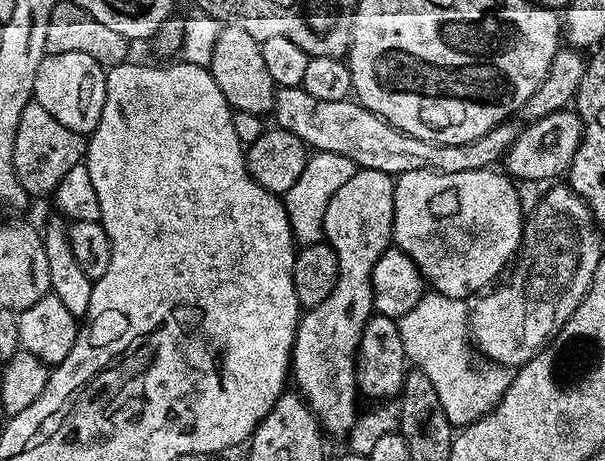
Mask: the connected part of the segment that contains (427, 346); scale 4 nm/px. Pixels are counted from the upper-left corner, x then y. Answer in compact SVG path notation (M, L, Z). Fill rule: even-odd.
M431 290L396 322L407 360L432 381L436 397L440 397L440 405L444 405L444 413L451 425L475 423L501 401L510 384L511 372L501 365L474 368L470 360L472 340L467 300Z

